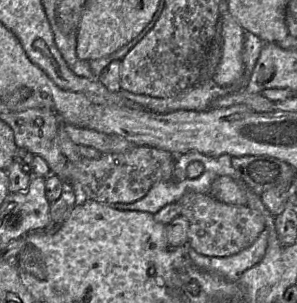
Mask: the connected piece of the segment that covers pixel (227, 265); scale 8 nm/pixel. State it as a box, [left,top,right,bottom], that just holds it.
[188,230,268,280]

